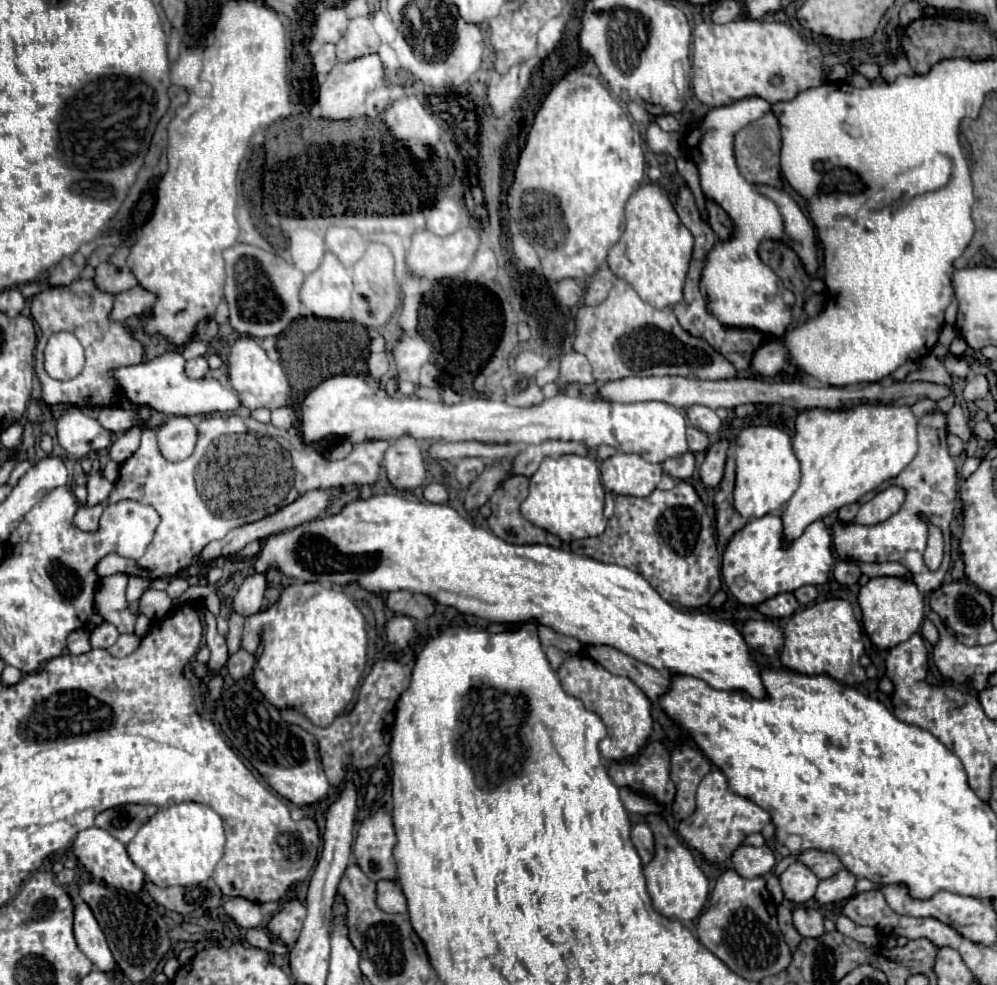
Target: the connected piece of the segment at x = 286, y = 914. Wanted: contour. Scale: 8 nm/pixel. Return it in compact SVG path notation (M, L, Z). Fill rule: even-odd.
M290 898L284 902L282 910L276 912L268 922L268 932L272 932L284 946L292 946L302 930L306 918L306 902L300 898Z

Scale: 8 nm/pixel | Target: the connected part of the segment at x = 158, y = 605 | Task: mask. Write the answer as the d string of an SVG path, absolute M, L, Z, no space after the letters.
M160 590L144 592L142 602L144 602L144 614L148 618L162 618L168 614L168 610L172 610L172 598Z

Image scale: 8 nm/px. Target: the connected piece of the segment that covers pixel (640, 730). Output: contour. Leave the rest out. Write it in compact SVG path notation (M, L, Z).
M568 654L558 670L558 678L566 694L580 698L586 710L596 712L602 718L608 730L608 738L600 742L600 752L606 760L630 758L646 746L652 734L652 724L654 724L652 702L630 678L610 674L598 662L582 654Z

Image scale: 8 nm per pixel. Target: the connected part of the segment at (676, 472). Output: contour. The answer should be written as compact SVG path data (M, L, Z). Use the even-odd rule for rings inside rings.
M686 452L676 458L668 458L662 462L662 468L666 474L670 474L676 480L688 480L694 472L694 454Z

